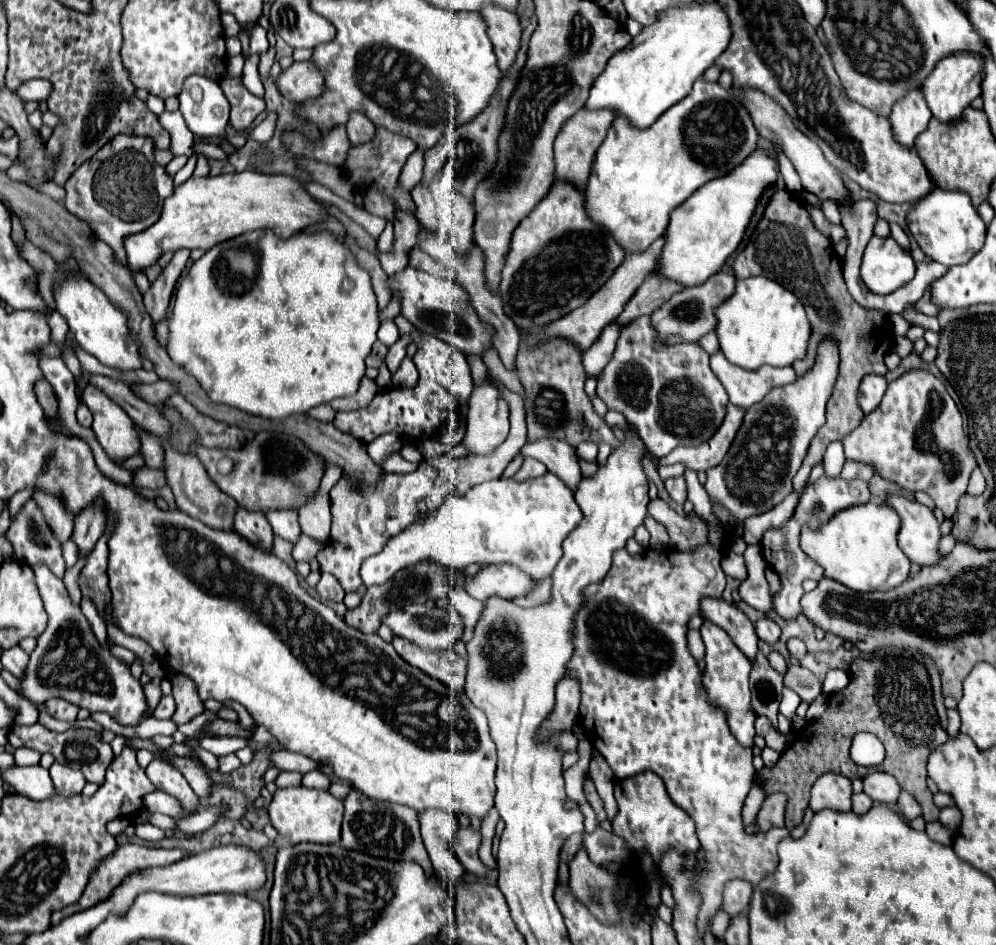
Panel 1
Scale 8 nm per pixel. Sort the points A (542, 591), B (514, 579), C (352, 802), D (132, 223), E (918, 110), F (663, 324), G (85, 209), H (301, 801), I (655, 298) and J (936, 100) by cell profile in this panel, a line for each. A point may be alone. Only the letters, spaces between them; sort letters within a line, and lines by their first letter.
A
B
C
D G
E
F
H
I
J

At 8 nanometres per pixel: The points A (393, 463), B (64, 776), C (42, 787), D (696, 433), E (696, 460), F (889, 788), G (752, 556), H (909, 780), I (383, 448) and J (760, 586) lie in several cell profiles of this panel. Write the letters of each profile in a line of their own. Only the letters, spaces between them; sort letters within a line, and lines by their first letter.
A
B
C
D
E
F
G J
H
I

